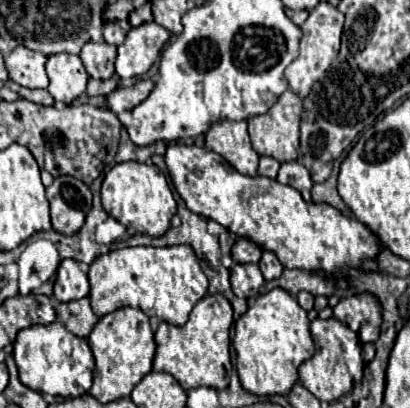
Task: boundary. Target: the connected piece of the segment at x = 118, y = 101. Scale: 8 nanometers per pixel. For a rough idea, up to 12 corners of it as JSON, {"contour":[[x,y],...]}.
{"contour":[[138,81],[106,95],[106,107],[114,113],[134,109],[150,95],[152,81]]}

